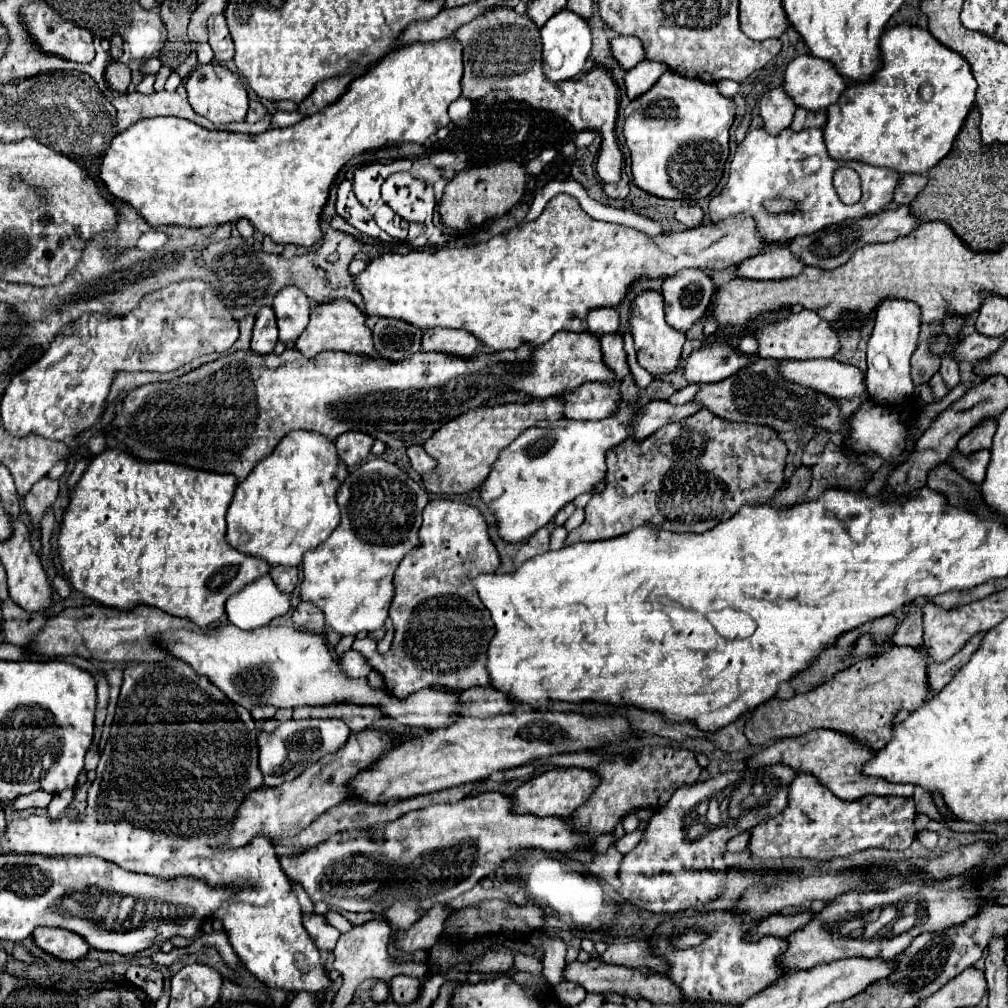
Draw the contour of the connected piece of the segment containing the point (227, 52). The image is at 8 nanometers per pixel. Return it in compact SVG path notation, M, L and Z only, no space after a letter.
M217 14L217 16L213 16L213 20L209 20L209 46L213 48L215 58L219 62L227 62L235 54L233 40L229 36L229 30L227 30L223 14Z

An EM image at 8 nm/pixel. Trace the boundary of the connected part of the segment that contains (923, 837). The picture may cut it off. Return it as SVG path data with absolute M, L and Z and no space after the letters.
M923 830L918 833L918 840L924 847L934 849L938 844L939 834L936 832Z

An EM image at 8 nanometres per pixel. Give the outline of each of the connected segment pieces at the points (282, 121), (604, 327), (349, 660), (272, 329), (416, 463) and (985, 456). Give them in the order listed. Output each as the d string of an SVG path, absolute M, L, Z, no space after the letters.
M293 110L293 112L277 112L273 114L273 124L271 126L289 126L289 124L297 124L303 118L301 112Z
M597 308L597 310L589 312L587 324L589 324L589 332L595 334L597 338L601 338L605 334L615 334L621 326L619 312L615 308Z
M349 650L343 658L341 658L341 668L345 670L347 676L351 678L365 678L369 672L371 672L371 666L367 664L367 660L355 652L355 650Z
M261 308L253 328L251 350L257 354L271 354L277 344L277 320L273 308Z
M411 446L411 448L407 448L407 456L409 456L411 466L413 466L413 470L417 474L425 474L425 472L433 470L435 464L437 464L433 458L429 458L429 454L425 454L423 446Z
M957 450L951 454L951 466L961 474L965 476L969 482L973 484L981 484L985 480L985 472L987 472L987 464L991 460L991 452L989 450L981 450L981 452L975 452L973 456L965 458L961 456Z

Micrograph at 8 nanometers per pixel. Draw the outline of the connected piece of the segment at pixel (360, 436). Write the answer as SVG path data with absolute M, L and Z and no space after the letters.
M345 432L335 440L337 456L347 464L347 466L357 466L361 464L373 446L373 438L363 432Z

